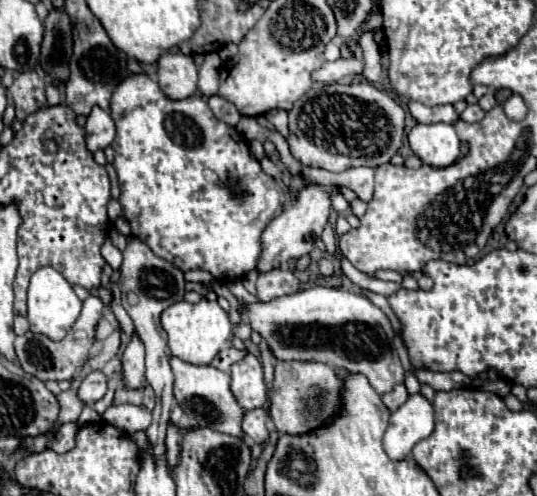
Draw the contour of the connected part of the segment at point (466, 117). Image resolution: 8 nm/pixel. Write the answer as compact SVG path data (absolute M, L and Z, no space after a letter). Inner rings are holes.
M475 103L475 105L467 105L467 109L461 113L461 121L467 121L467 123L477 123L485 117L485 113L481 111L481 107Z

